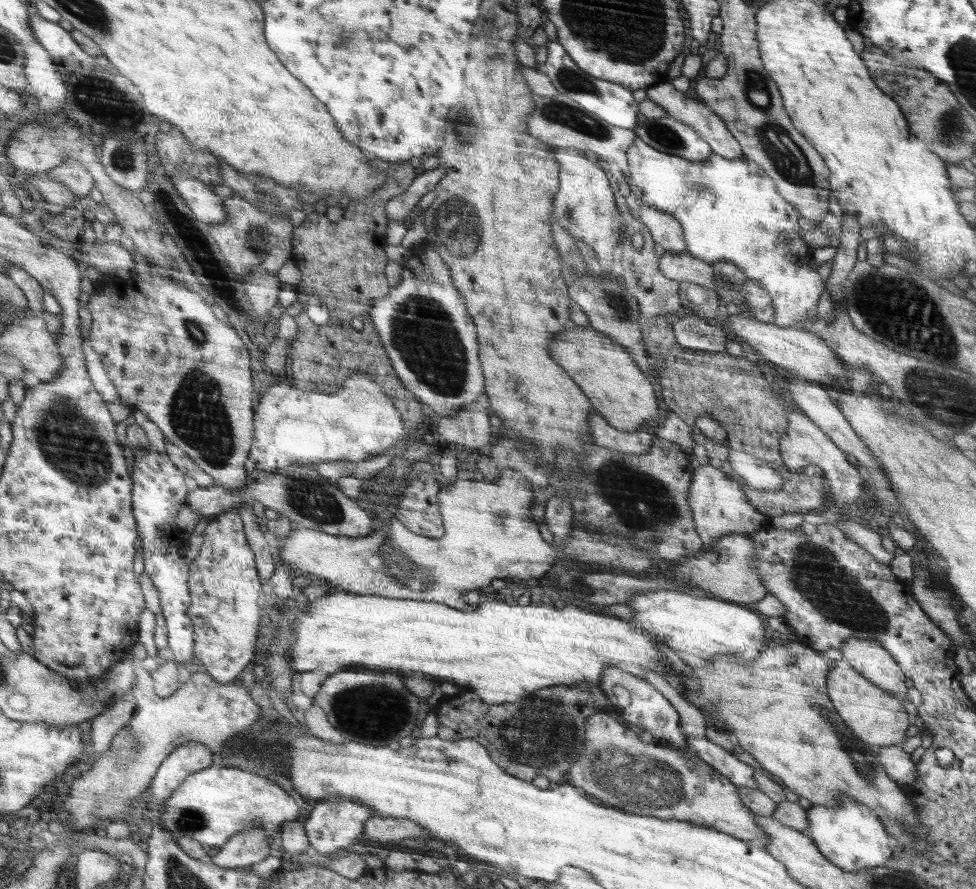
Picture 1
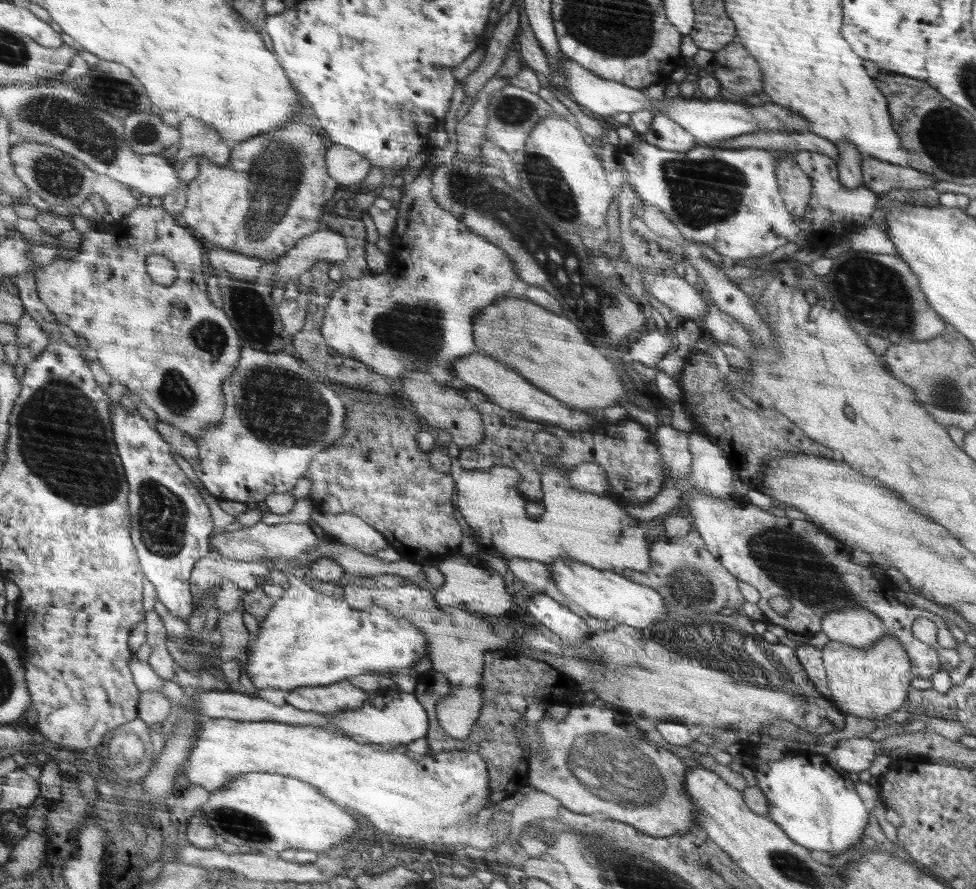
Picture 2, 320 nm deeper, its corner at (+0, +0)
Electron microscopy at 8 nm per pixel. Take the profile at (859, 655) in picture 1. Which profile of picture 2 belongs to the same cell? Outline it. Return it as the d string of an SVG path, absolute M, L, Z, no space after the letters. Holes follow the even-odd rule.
M853 606L826 614L822 630L830 641L838 641L856 648L868 648L888 634L883 619L865 606Z

